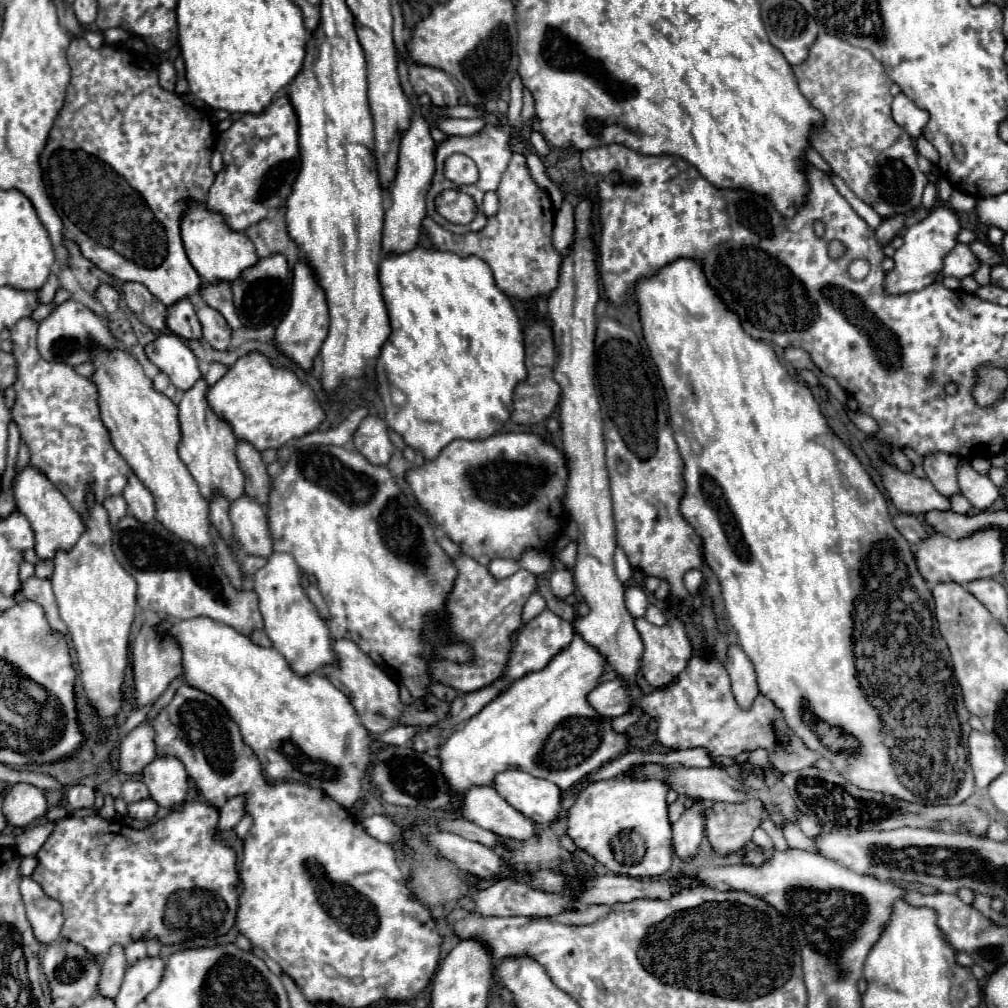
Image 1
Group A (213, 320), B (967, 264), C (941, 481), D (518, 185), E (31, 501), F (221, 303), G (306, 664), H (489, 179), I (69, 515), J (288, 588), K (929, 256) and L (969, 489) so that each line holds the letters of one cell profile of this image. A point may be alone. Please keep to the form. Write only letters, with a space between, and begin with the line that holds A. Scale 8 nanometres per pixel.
A
B
C
D
E I
F
G J
H
K
L

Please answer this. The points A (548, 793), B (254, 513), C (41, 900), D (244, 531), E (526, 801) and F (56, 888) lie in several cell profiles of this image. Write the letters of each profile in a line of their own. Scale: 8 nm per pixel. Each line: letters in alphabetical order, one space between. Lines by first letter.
A E
B D
C
F

